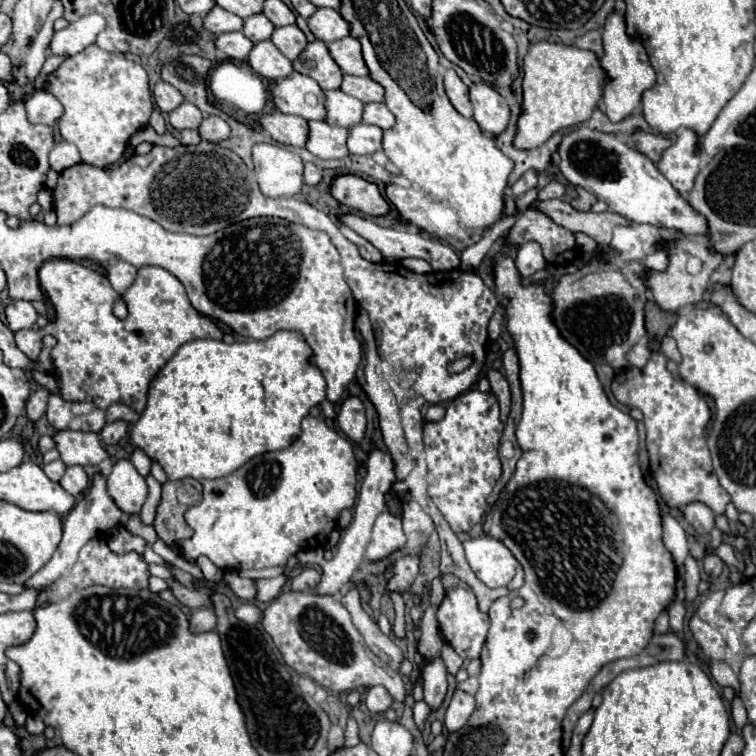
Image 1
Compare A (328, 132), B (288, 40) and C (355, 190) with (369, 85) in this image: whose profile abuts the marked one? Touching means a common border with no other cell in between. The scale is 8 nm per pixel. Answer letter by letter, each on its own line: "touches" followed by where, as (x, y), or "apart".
A: apart
B: apart
C: apart

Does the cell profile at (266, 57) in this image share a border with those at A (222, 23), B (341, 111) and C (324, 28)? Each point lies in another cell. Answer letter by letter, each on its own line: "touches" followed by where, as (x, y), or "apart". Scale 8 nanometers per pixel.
A: apart
B: apart
C: apart

